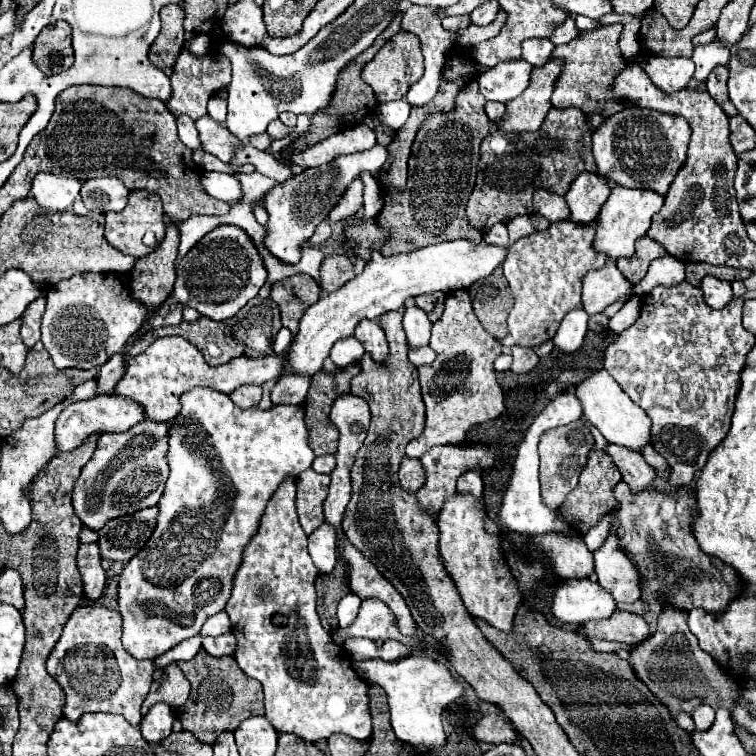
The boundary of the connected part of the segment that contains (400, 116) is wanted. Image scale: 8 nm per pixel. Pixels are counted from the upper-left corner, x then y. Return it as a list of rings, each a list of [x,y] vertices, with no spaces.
[[[397,100],[397,102],[387,102],[385,106],[377,106],[377,118],[381,120],[381,124],[389,126],[393,132],[397,132],[409,118],[409,104],[405,100]]]

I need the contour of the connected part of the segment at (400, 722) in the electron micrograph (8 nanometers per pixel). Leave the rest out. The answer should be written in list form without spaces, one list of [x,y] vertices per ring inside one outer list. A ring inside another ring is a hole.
[[[413,654],[395,664],[383,660],[363,660],[355,662],[353,668],[363,680],[377,682],[387,692],[391,724],[395,736],[401,742],[407,742],[411,746],[427,746],[429,750],[445,744],[447,736],[441,724],[441,714],[447,704],[455,702],[463,694],[463,684],[451,674],[449,666],[443,660]]]

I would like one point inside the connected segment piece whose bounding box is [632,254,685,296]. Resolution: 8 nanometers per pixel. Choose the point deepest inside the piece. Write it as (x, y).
(667, 270)

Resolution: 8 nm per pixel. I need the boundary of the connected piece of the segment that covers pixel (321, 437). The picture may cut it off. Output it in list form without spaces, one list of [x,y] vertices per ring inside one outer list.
[[[351,364],[343,370],[337,372],[327,372],[327,370],[319,370],[317,374],[311,376],[311,390],[303,402],[305,408],[305,420],[309,426],[309,436],[311,436],[311,450],[315,452],[315,456],[323,456],[323,454],[335,454],[337,450],[337,440],[339,440],[339,430],[333,426],[333,422],[329,420],[329,412],[331,412],[331,404],[335,402],[337,396],[341,394],[349,394],[349,382],[351,378],[359,372],[359,364]]]

